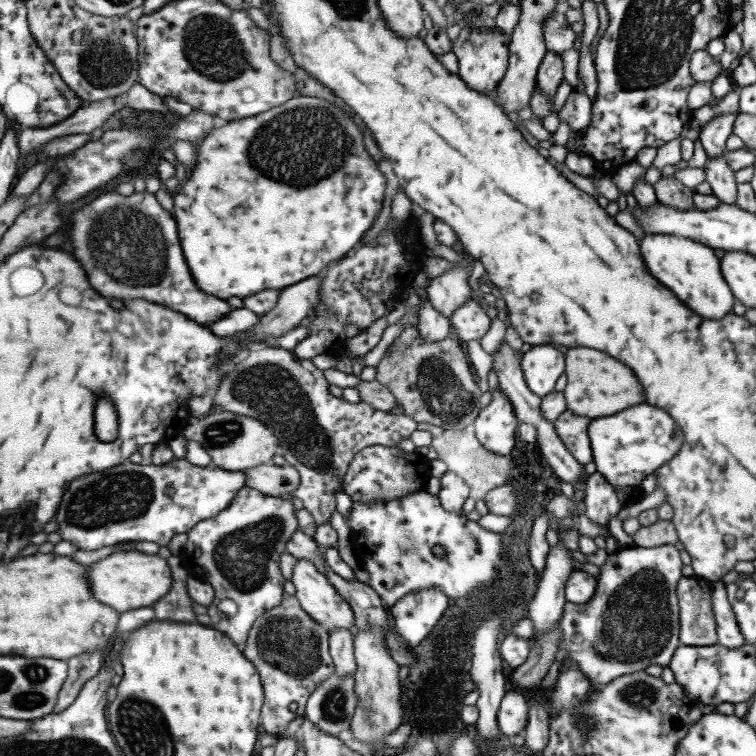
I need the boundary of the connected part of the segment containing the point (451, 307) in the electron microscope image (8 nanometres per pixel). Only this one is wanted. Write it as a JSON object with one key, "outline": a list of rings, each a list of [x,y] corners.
{"outline":[[[451,264],[449,272],[445,272],[443,276],[429,282],[427,300],[431,300],[439,312],[443,312],[447,318],[451,318],[451,314],[461,304],[471,300],[471,294],[469,294],[471,290],[469,290],[467,282],[469,282],[467,272],[459,264]]]}

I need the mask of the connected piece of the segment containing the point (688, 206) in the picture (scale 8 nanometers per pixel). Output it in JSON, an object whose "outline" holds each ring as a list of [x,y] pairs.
{"outline":[[[659,178],[653,184],[653,192],[657,198],[657,204],[663,204],[667,208],[679,210],[679,212],[691,212],[693,208],[693,190],[685,188],[679,180],[673,178]]]}

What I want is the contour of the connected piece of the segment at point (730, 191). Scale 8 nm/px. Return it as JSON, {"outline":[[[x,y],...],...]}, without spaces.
{"outline":[[[721,154],[719,158],[707,160],[703,166],[705,172],[705,182],[711,188],[711,194],[727,206],[735,204],[735,196],[737,196],[737,184],[735,184],[735,172],[731,172],[727,168],[725,162],[725,154]]]}

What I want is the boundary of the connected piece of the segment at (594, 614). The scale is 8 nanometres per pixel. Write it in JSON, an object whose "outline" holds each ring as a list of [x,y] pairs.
{"outline":[[[663,544],[655,548],[619,548],[609,554],[605,564],[599,566],[595,596],[587,604],[569,604],[563,606],[563,616],[559,620],[559,646],[565,650],[567,658],[575,668],[589,680],[593,688],[603,688],[619,676],[647,670],[653,664],[669,668],[675,648],[679,648],[679,598],[677,584],[681,576],[679,550],[673,544]]]}

